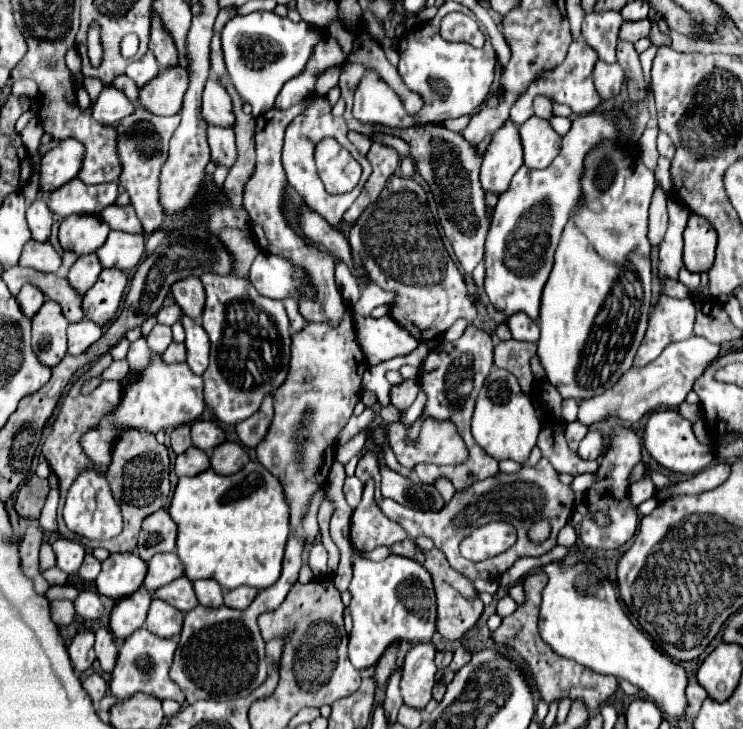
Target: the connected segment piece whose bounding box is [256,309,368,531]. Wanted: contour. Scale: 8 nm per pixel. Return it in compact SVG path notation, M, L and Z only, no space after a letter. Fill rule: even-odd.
M346 309L346 317L336 329L324 323L306 323L300 333L292 335L288 381L274 393L274 421L268 437L256 449L258 461L284 487L292 531L298 529L302 509L308 507L316 489L326 485L334 461L336 435L348 423L354 405L360 401L366 365L368 361L358 347L350 309Z

